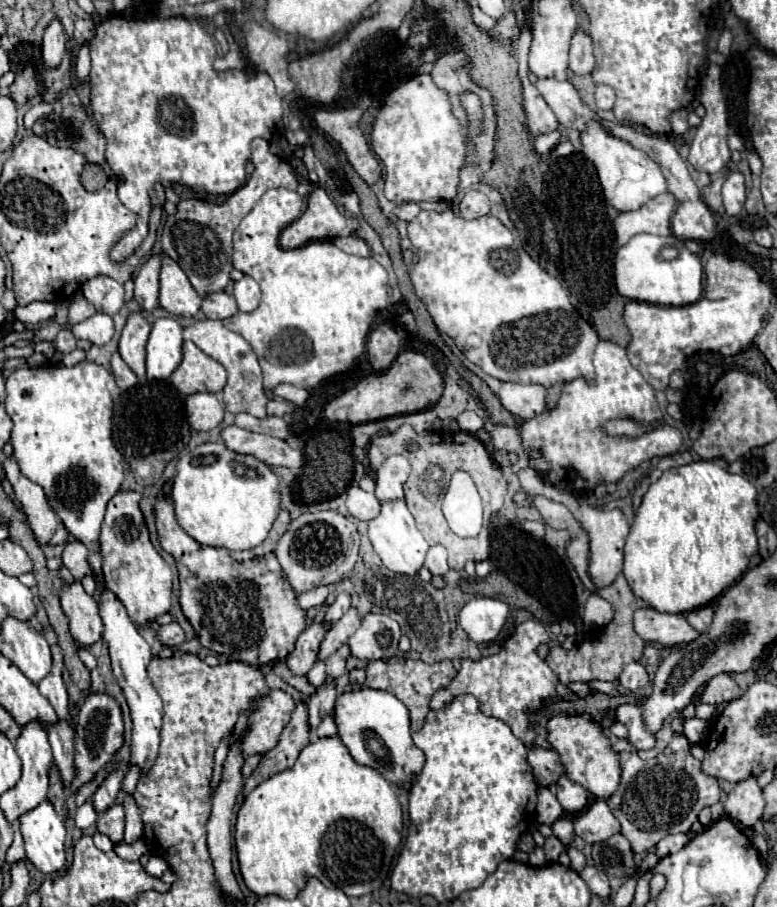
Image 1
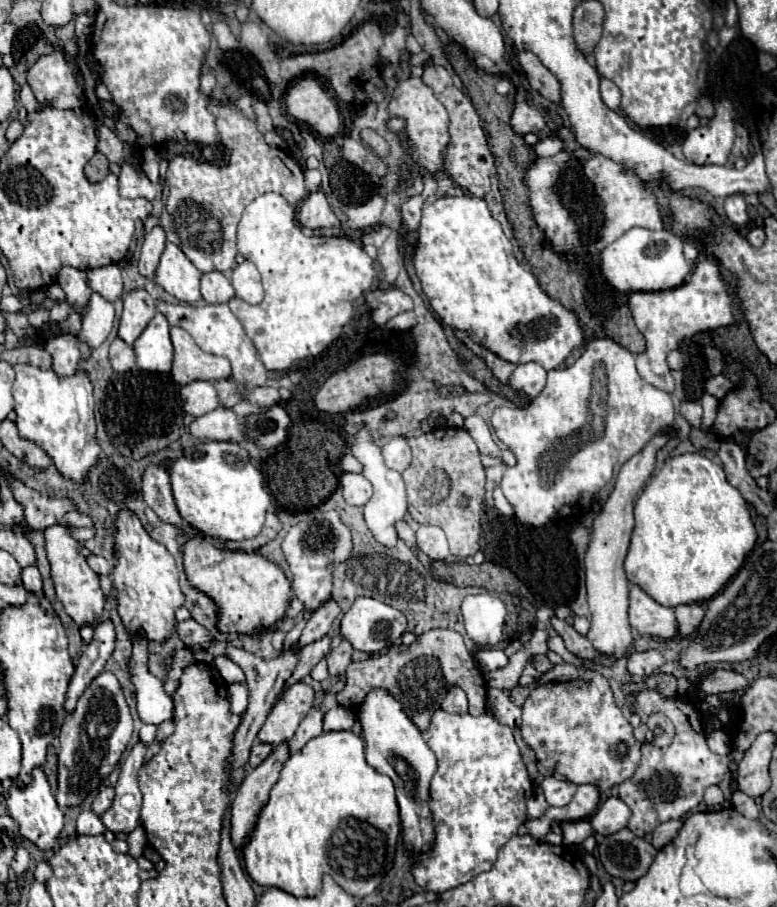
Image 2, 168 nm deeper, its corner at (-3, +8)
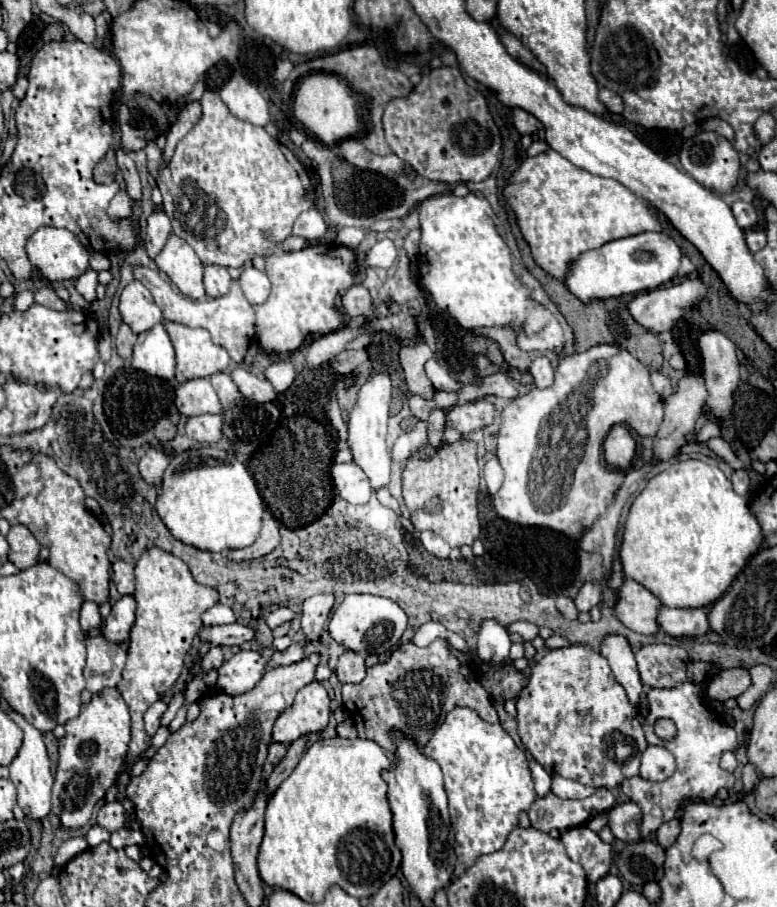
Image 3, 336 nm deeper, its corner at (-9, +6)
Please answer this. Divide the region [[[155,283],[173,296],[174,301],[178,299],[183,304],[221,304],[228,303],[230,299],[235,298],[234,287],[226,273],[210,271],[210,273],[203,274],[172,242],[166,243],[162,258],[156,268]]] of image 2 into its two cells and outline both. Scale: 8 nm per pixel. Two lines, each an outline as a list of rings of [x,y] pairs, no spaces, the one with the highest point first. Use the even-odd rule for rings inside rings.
[[[167,242],[158,268],[155,283],[183,304],[203,303],[201,289],[202,272],[177,245]]]
[[[210,271],[201,277],[200,289],[203,303],[221,304],[228,303],[235,298],[235,290],[230,277],[220,271]]]

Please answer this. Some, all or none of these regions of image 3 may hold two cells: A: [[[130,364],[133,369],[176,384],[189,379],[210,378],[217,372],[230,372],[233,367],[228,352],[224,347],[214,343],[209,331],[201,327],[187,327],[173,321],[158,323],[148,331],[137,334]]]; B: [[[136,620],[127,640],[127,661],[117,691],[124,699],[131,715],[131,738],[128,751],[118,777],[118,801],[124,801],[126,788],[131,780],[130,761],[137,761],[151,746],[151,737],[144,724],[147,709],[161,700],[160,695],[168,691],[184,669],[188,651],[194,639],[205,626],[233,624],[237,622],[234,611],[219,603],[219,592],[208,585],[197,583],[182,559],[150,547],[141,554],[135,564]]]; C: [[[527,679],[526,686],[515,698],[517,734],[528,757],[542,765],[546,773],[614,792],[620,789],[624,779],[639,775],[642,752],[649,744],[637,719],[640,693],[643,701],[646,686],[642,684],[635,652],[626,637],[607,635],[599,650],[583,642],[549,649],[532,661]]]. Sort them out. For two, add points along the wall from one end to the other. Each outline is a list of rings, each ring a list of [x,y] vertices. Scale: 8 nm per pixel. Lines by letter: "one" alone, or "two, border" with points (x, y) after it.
A: two, border (163, 323), (165, 332), (174, 349), (174, 381)
B: two, border (218, 602), (208, 608), (201, 616), (201, 620), (205, 625)
C: two, border (599, 649), (599, 652), (607, 660), (615, 680), (624, 689), (628, 701), (638, 709)

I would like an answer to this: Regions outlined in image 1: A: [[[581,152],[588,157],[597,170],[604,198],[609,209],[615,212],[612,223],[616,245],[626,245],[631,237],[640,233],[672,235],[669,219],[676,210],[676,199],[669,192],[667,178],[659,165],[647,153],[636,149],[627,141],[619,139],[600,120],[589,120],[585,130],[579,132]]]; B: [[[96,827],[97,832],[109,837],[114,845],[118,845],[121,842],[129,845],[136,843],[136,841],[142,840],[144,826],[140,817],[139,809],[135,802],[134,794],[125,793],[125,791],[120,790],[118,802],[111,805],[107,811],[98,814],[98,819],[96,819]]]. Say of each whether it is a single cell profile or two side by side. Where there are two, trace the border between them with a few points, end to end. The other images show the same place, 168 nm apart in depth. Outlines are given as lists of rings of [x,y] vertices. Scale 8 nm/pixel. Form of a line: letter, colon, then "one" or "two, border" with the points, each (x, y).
A: two, border (668, 192), (665, 191), (653, 196), (634, 210), (615, 212)
B: two, border (117, 803), (122, 805), (124, 811), (123, 841)

